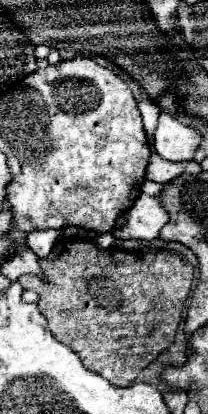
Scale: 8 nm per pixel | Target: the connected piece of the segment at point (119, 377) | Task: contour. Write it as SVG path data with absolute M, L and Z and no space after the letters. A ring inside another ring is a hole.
M64 238L54 246L48 260L40 260L42 270L48 274L48 282L40 282L36 276L20 276L18 282L40 294L38 308L48 320L50 332L80 358L84 368L104 376L118 388L130 386L136 376L154 362L174 342L184 300L192 288L192 266L186 264L174 252L128 252L120 248L96 248L86 240Z

